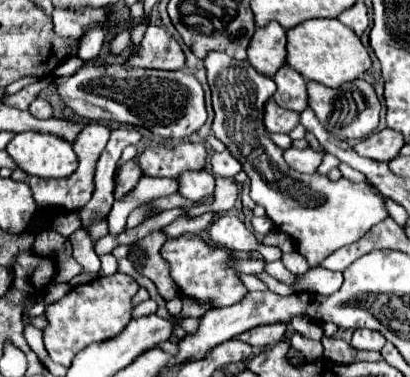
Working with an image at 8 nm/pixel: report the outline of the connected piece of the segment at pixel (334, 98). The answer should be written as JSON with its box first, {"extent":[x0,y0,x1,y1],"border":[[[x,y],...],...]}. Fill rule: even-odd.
{"extent":[308,79,380,139],"border":[[[364,79],[344,83],[338,89],[330,89],[322,83],[308,81],[308,101],[310,101],[310,107],[316,113],[318,121],[326,127],[326,131],[330,131],[330,135],[334,135],[338,139],[366,139],[378,127],[380,101],[376,97],[374,87],[370,83],[366,83]]]}

